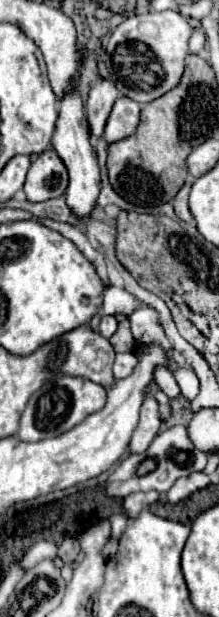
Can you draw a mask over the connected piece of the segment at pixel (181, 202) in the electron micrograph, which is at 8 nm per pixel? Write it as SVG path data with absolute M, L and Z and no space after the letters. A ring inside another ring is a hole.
M189 178L189 180L181 186L181 190L177 192L177 196L171 200L171 204L173 204L173 208L175 208L175 214L177 214L183 222L191 222L191 220L193 220L193 216L191 216L191 212L189 212L189 206L187 206L191 182L193 182L193 178Z

